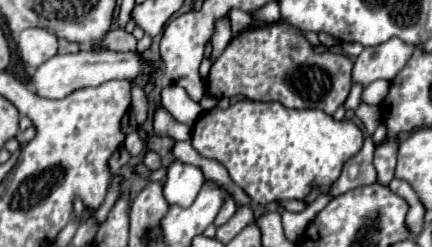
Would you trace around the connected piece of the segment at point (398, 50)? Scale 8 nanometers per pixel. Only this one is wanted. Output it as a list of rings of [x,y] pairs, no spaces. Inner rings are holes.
[[[388,40],[374,48],[364,48],[356,58],[352,68],[352,84],[368,86],[374,80],[392,80],[408,62],[414,46],[404,44],[402,40]]]

